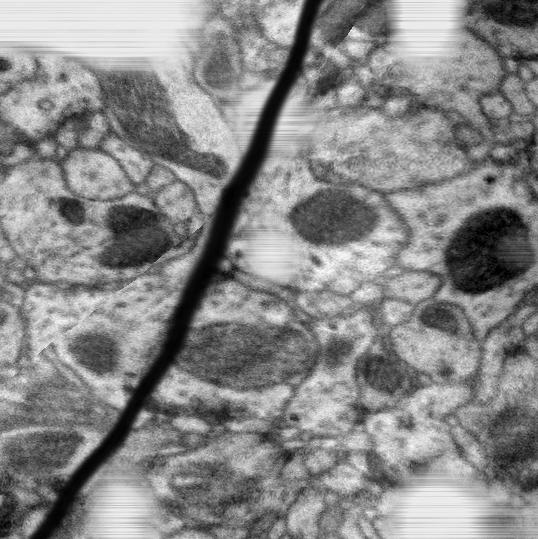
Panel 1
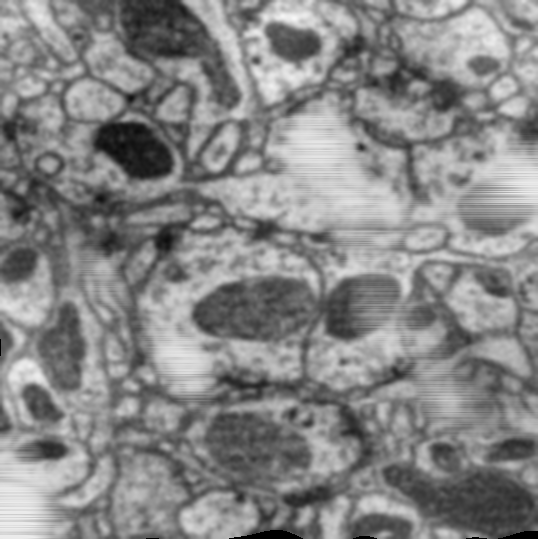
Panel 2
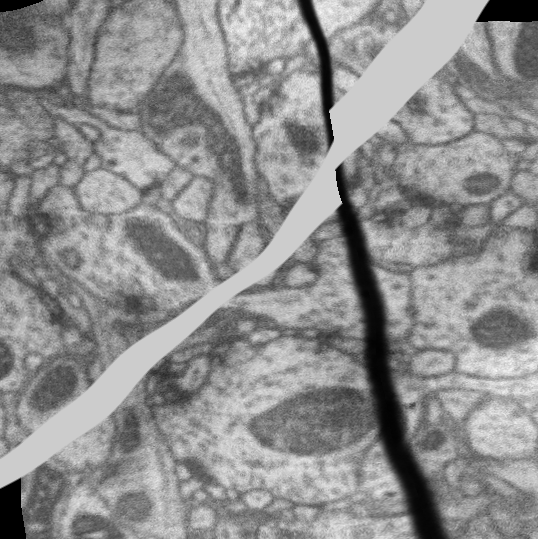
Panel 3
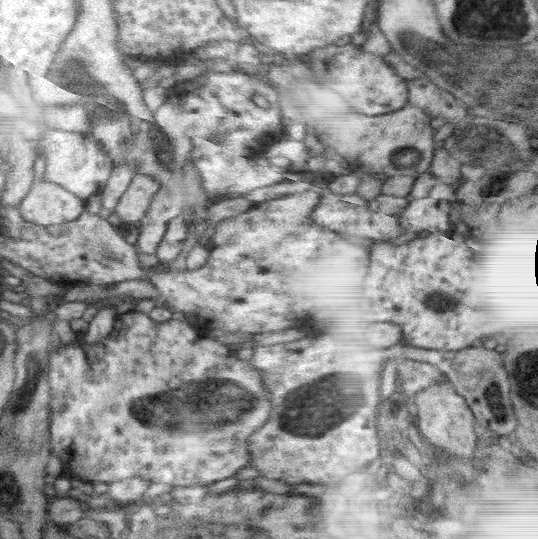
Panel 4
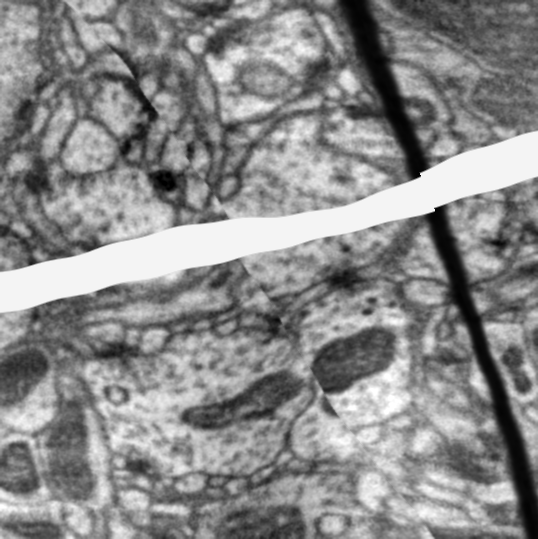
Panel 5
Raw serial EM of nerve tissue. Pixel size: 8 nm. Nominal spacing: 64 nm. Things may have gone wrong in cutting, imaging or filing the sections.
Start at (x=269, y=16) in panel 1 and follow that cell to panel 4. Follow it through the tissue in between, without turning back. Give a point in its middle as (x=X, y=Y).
(x=299, y=4)

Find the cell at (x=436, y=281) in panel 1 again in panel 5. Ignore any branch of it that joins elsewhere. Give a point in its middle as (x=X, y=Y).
(x=422, y=293)

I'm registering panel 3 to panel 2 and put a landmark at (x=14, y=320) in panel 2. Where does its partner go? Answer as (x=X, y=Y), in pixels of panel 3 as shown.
(x=70, y=459)

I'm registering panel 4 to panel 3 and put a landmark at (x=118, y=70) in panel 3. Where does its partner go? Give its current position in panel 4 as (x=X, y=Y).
(x=16, y=32)

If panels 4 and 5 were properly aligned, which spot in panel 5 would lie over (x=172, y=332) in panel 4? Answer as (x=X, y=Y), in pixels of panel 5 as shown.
(x=237, y=340)

